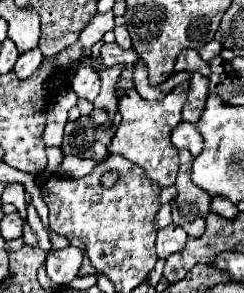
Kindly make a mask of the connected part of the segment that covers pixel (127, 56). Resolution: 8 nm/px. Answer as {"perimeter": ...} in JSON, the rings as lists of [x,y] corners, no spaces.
{"perimeter":[[[116,42],[114,44],[104,44],[100,52],[100,60],[104,66],[114,66],[114,64],[136,64],[138,54],[134,50],[122,50]]]}

